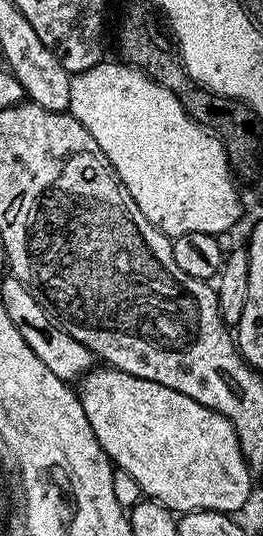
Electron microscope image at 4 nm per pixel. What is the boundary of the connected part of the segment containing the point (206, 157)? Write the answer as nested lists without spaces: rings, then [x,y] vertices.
[[[103,62],[92,70],[71,75],[72,98],[68,109],[96,138],[96,146],[104,150],[108,162],[124,182],[128,194],[140,206],[140,214],[171,238],[184,234],[208,234],[219,237],[229,233],[242,216],[242,200],[230,177],[232,165],[221,140],[213,132],[197,124],[180,106],[180,102],[151,76],[139,72],[125,62]]]

